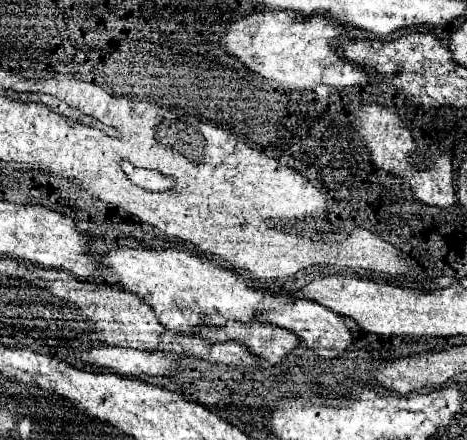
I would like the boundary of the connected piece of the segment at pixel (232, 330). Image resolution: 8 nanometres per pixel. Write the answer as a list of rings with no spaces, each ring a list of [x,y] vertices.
[[[231,320],[225,328],[201,328],[199,336],[211,338],[215,342],[239,340],[267,364],[277,364],[301,342],[293,332],[259,320],[255,320],[253,324],[239,324]]]

